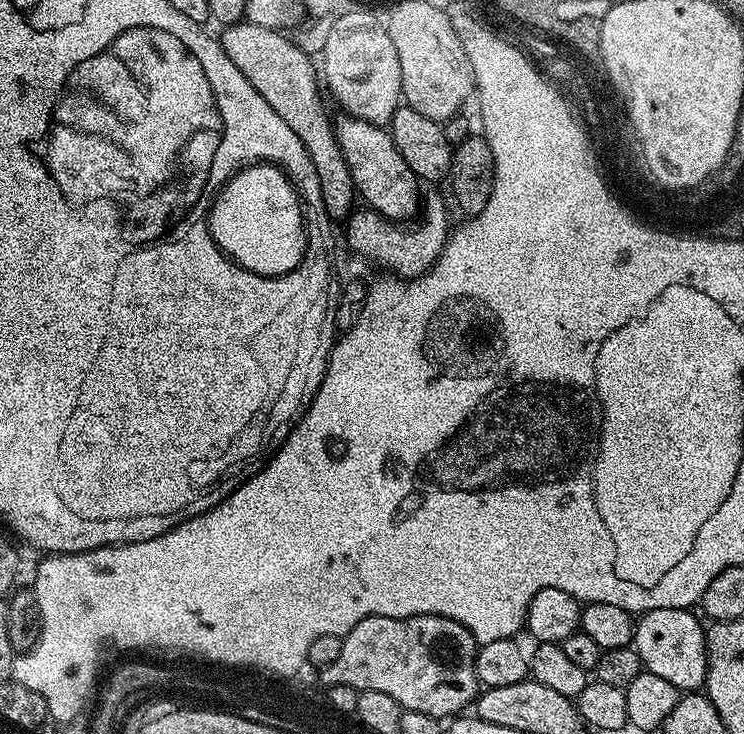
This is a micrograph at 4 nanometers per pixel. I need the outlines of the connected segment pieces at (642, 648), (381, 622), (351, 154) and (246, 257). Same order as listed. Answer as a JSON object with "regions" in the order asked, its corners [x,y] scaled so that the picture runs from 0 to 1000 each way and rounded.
{"regions":[[[[886,828],[864,835],[852,850],[852,881],[860,892],[860,903],[870,914],[895,924],[901,935],[914,939],[915,944],[930,946],[946,937],[952,921],[952,875],[948,851],[941,851],[942,841],[922,828]]],[[[499,839],[487,842],[476,858],[470,858],[460,869],[460,886],[450,902],[434,911],[437,933],[458,932],[473,935],[483,944],[507,943],[524,946],[530,956],[535,956],[544,970],[578,973],[587,978],[612,977],[624,963],[638,955],[648,933],[640,922],[640,871],[634,860],[621,853],[614,845],[598,839],[552,839],[551,842],[519,842]]],[[[466,155],[450,165],[454,199],[460,199],[460,210],[470,226],[470,243],[478,255],[480,268],[489,272],[499,287],[509,294],[530,298],[535,302],[550,301],[554,293],[567,281],[566,247],[559,244],[556,232],[546,226],[546,215],[535,210],[535,199],[530,199],[527,181],[520,173],[481,163]]],[[[344,221],[319,233],[289,264],[277,294],[280,315],[285,317],[297,343],[324,365],[348,376],[378,376],[403,361],[414,335],[409,300],[411,301],[411,289],[398,257],[392,253],[392,247],[378,230],[359,221]]]]}

